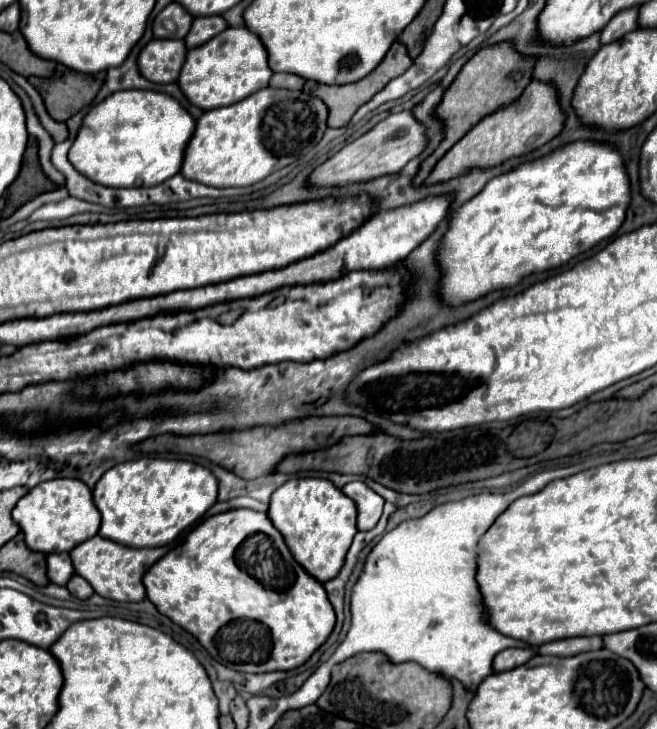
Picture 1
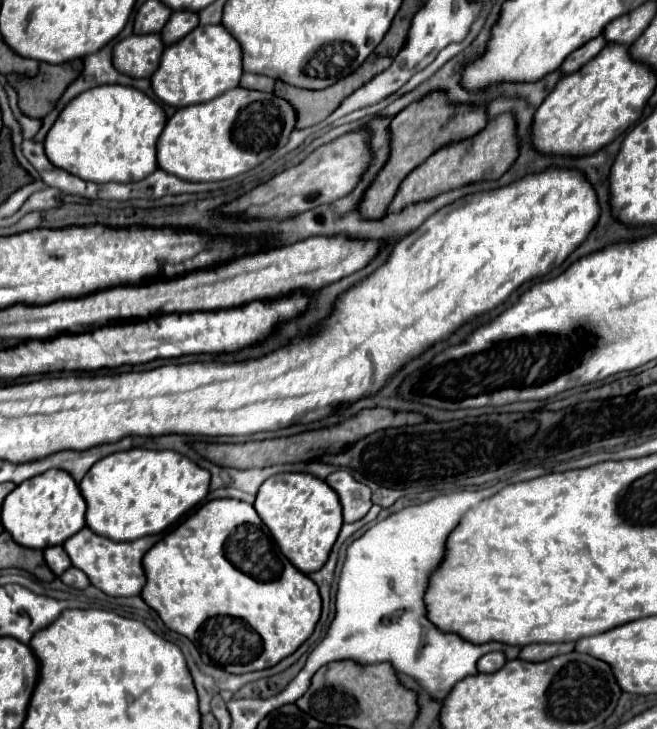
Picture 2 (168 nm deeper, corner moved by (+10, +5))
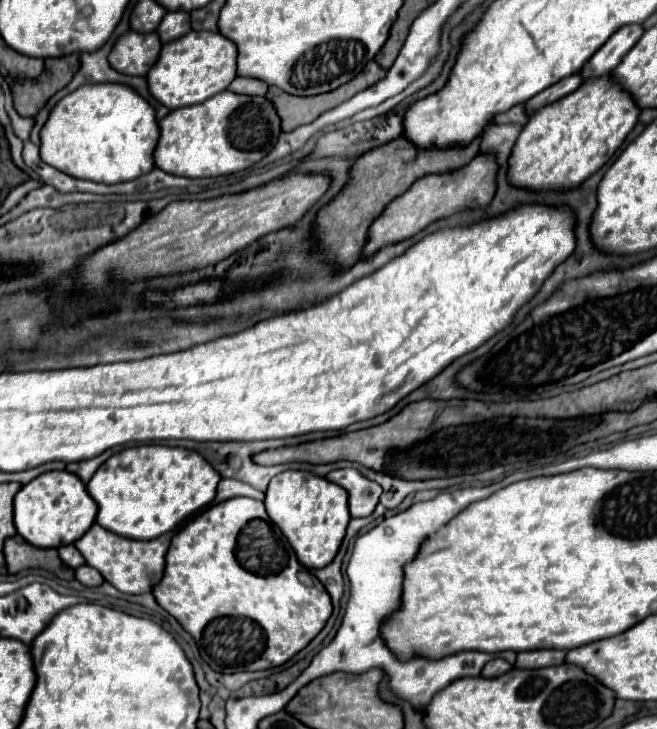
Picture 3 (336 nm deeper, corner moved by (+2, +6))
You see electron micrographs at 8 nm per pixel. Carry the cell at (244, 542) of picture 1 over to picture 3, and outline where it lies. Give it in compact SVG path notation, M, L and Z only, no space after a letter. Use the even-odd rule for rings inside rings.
M231 498L209 506L179 530L167 552L165 576L151 592L159 606L165 608L211 658L221 660L219 668L225 674L267 670L285 664L323 630L333 612L325 586L297 560L285 536L281 544L263 502L253 498Z

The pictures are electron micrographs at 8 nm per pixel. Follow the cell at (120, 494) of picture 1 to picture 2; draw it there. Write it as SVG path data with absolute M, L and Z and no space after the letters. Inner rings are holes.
M129 449L97 461L79 483L87 501L87 527L117 541L159 535L195 509L209 491L209 471L175 451Z

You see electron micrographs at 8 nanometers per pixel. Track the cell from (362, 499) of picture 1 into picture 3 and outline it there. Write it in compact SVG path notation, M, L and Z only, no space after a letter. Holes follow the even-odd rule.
M355 468L333 470L325 478L343 486L349 492L349 508L351 508L353 518L369 516L375 510L381 496L381 486L377 482L367 480Z

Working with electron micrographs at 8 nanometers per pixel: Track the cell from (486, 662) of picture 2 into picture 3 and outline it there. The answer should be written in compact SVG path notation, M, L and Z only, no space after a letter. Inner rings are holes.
M495 658L495 660L491 660L491 662L487 662L487 664L483 666L481 676L483 676L483 678L497 678L497 676L509 672L509 670L511 670L511 664L509 664L509 662L505 662L503 658Z

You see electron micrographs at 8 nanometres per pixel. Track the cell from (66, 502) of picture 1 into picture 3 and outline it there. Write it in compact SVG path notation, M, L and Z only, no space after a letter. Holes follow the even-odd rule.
M45 472L15 494L15 526L31 544L73 544L95 524L95 516L97 504L87 494L81 478L71 472Z

